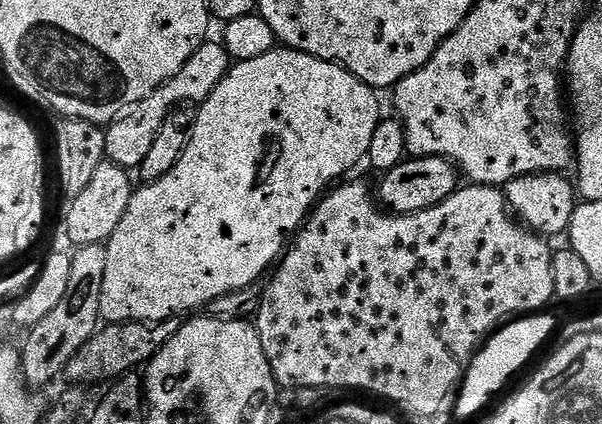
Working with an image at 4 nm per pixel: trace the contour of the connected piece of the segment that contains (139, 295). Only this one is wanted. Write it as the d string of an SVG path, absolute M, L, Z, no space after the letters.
M277 48L266 52L266 56L258 56L255 60L233 64L228 69L228 74L222 80L222 84L218 84L218 88L210 92L206 101L199 103L190 144L186 144L178 164L174 164L174 168L170 168L166 176L141 185L141 190L139 187L133 193L126 213L118 223L118 228L114 228L114 232L108 237L106 276L102 280L102 300L100 301L101 319L108 324L165 322L168 318L191 315L199 311L196 310L199 306L200 309L207 307L209 302L218 300L230 292L238 292L247 286L257 285L273 269L274 263L283 255L290 239L304 225L308 215L312 213L325 191L348 176L343 176L343 174L350 173L359 162L363 163L367 159L374 128L378 128L382 120L380 102L376 97L378 97L377 91L367 86L362 80L358 80L358 76L354 76L349 70L344 70L335 62L327 62L310 56L306 52Z

